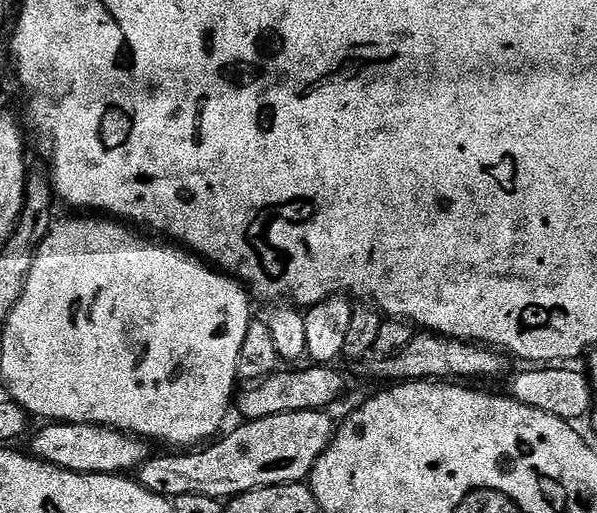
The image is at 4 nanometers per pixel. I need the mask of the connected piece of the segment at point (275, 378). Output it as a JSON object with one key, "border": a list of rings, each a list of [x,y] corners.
{"border":[[[310,364],[307,367],[307,370],[291,369],[294,370],[291,374],[282,368],[258,382],[243,385],[236,394],[236,410],[248,422],[260,420],[264,416],[280,416],[284,412],[329,411],[329,406],[345,392],[346,378],[330,364]]]}

